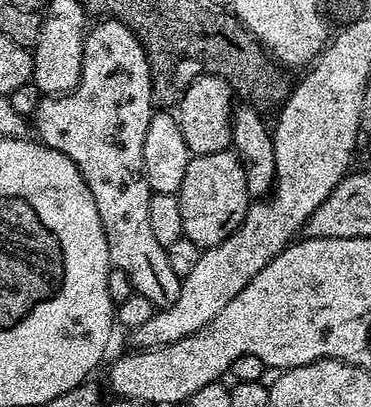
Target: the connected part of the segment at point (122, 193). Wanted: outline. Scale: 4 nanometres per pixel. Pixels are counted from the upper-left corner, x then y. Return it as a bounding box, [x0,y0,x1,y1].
[31,20,182,308]

